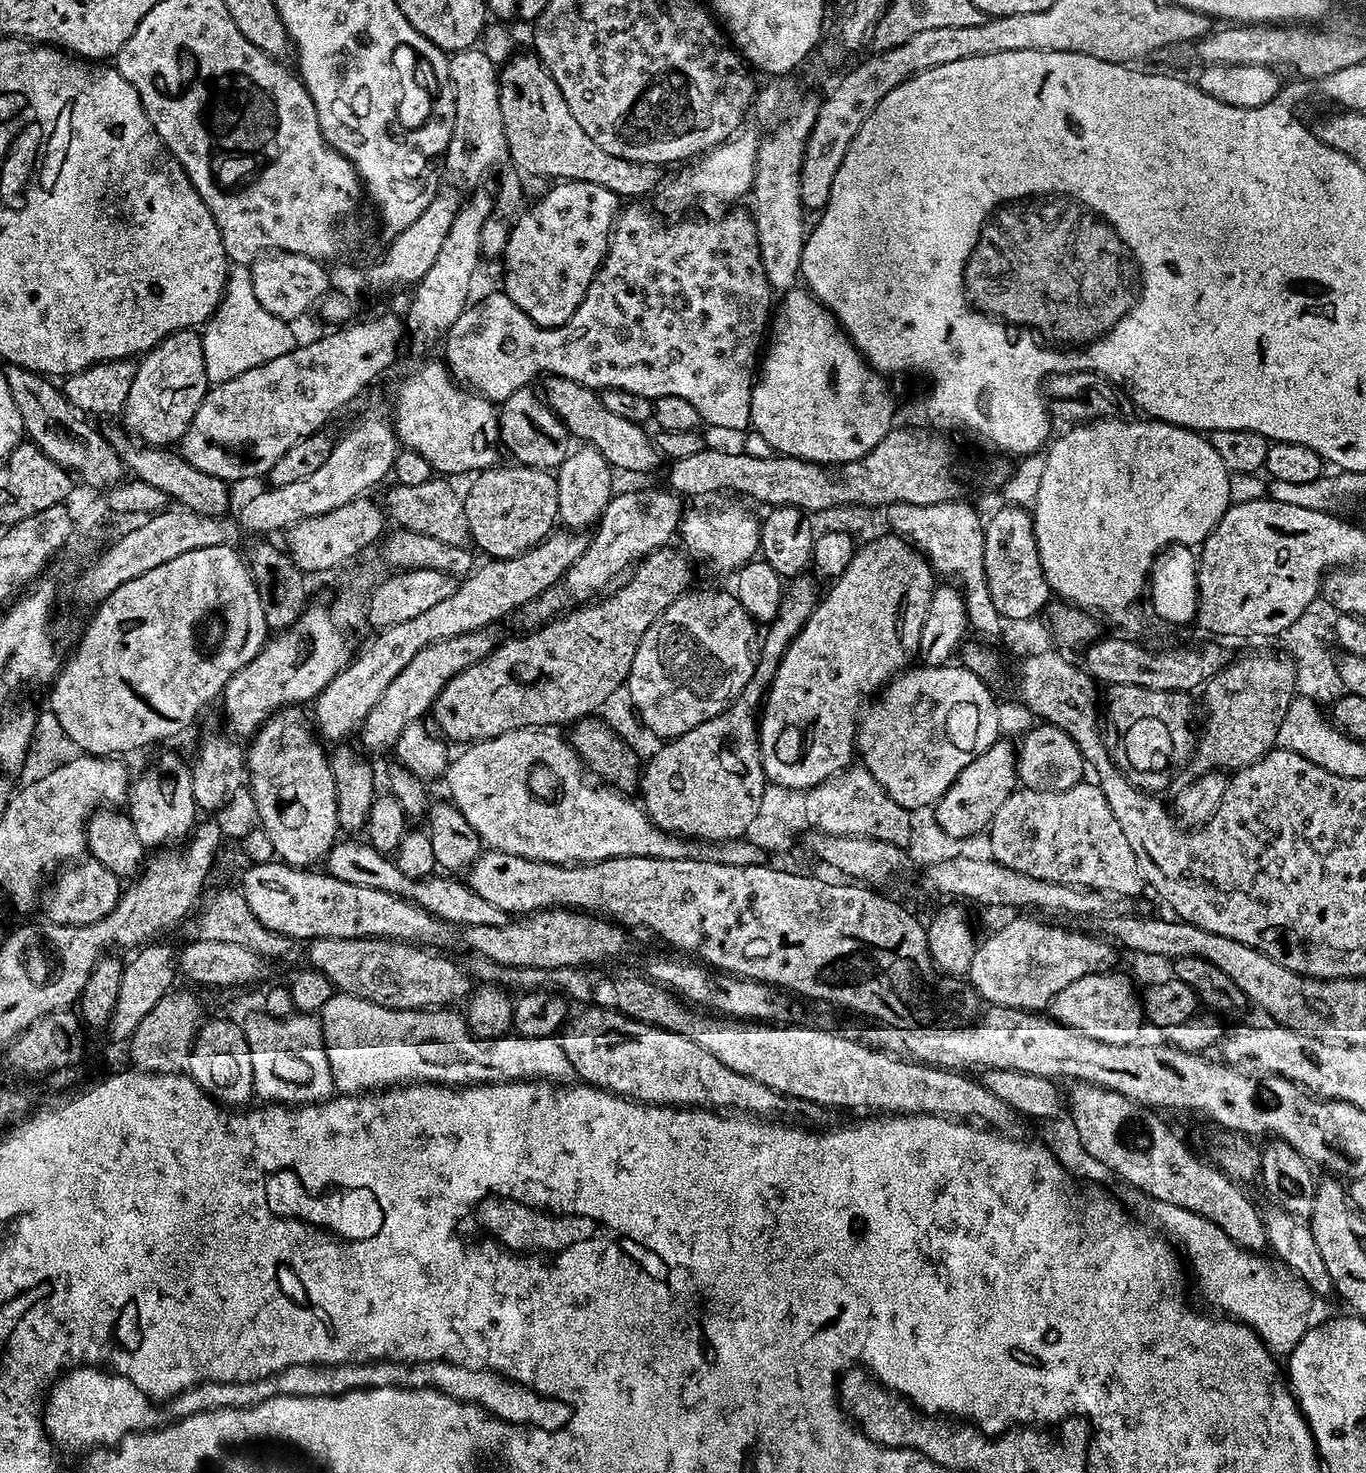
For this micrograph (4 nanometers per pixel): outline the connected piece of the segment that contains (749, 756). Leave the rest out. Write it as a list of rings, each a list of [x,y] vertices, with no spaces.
[[[801,574],[787,585],[786,591],[778,606],[777,616],[763,629],[762,639],[758,644],[756,669],[746,682],[746,686],[729,703],[724,711],[714,718],[694,726],[694,730],[686,730],[686,734],[671,737],[656,753],[653,754],[642,768],[638,785],[639,799],[648,814],[648,819],[664,832],[670,832],[685,838],[695,838],[705,842],[721,840],[739,840],[745,835],[747,826],[754,819],[761,805],[766,777],[762,758],[760,757],[760,730],[758,717],[768,695],[768,687],[772,685],[774,674],[778,674],[778,666],[796,635],[806,626],[810,614],[814,614],[820,603],[822,588],[819,588],[808,574]]]

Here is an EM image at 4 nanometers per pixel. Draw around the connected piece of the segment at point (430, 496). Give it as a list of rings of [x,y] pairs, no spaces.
[[[433,478],[422,482],[422,486],[402,486],[393,483],[392,489],[382,499],[382,507],[387,519],[392,520],[405,532],[426,534],[430,538],[438,538],[438,542],[450,542],[450,546],[465,547],[469,543],[466,510],[461,493],[452,492],[447,479]]]

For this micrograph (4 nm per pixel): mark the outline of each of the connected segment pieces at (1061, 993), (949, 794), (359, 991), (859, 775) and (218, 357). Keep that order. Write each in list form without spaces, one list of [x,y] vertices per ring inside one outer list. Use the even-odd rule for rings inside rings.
[[[1117,970],[1102,972],[1092,972],[1088,976],[1078,978],[1078,982],[1070,982],[1066,990],[1058,990],[1058,994],[1052,999],[1050,1005],[1050,1015],[1059,1024],[1065,1024],[1068,1028],[1073,1028],[1075,1032],[1080,1032],[1086,1038],[1106,1042],[1107,1044],[1135,1044],[1141,1039],[1140,1024],[1144,1020],[1144,1010],[1141,997],[1138,995],[1138,988],[1132,985],[1132,980],[1128,976],[1123,976]]]
[[[1005,738],[993,739],[992,744],[983,750],[977,751],[977,756],[965,768],[961,767],[956,773],[952,785],[944,791],[942,798],[934,805],[934,819],[941,830],[950,838],[964,840],[967,836],[983,833],[991,824],[994,814],[998,814],[998,806],[1010,798],[1012,792],[1018,788],[1018,748]]]
[[[318,937],[307,945],[313,969],[330,978],[337,991],[350,993],[388,1009],[446,1008],[465,1001],[472,985],[461,968],[433,951],[403,941],[378,939],[334,939]]]
[[[850,766],[818,786],[807,789],[805,793],[808,818],[816,824],[817,832],[835,836],[872,837],[874,840],[886,841],[887,844],[901,848],[907,847],[910,842],[911,811],[894,802],[883,786],[863,766]]]
[[[232,264],[228,270],[224,296],[216,313],[203,325],[200,337],[209,381],[221,384],[230,378],[238,378],[238,374],[246,374],[246,370],[254,366],[262,366],[262,362],[270,362],[270,358],[278,358],[278,354],[286,354],[298,343],[292,328],[289,321],[276,317],[258,302],[251,267]]]

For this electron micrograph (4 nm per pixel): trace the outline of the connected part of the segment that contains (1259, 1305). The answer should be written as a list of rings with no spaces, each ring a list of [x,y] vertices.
[[[1156,1204],[1154,1210],[1161,1226],[1169,1232],[1167,1235],[1180,1239],[1180,1244],[1196,1271],[1201,1294],[1214,1307],[1221,1308],[1225,1317],[1248,1325],[1264,1341],[1273,1356],[1287,1357],[1310,1327],[1307,1316],[1314,1295],[1307,1285],[1288,1268],[1275,1268],[1274,1265],[1259,1260],[1259,1255],[1245,1251],[1205,1217],[1169,1204]]]

